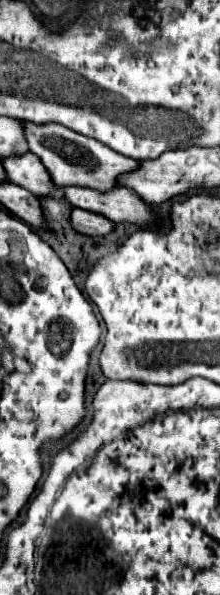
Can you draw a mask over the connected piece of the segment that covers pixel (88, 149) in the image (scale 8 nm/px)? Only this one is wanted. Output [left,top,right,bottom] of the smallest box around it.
[25,123,139,193]

